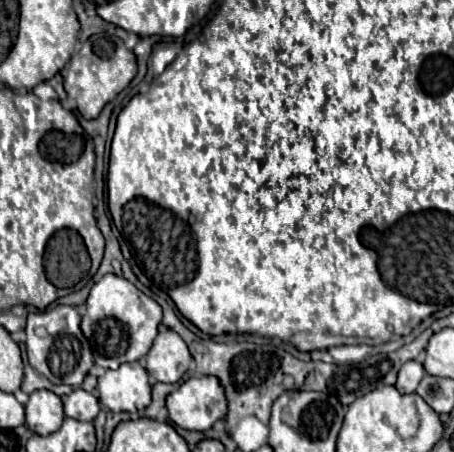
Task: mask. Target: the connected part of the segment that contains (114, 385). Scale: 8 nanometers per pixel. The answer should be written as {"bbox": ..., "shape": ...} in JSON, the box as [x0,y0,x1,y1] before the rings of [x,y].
{"bbox":[97,361,151,413],"shape":[[[133,361],[119,365],[119,369],[107,369],[99,377],[97,397],[113,413],[145,409],[151,403],[151,383],[145,367]]]}

